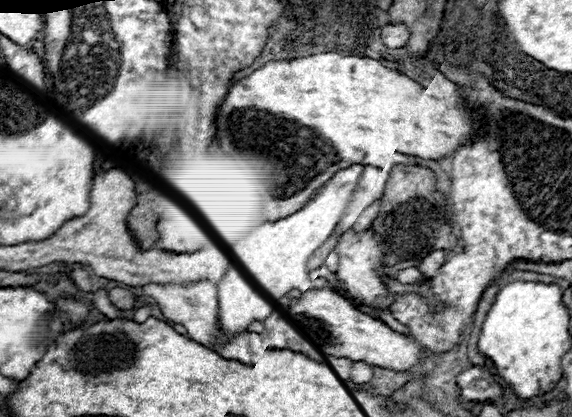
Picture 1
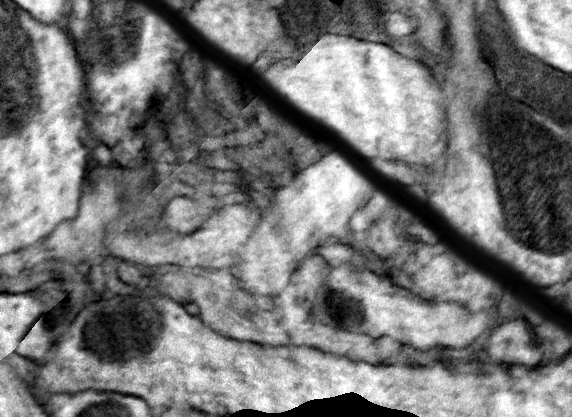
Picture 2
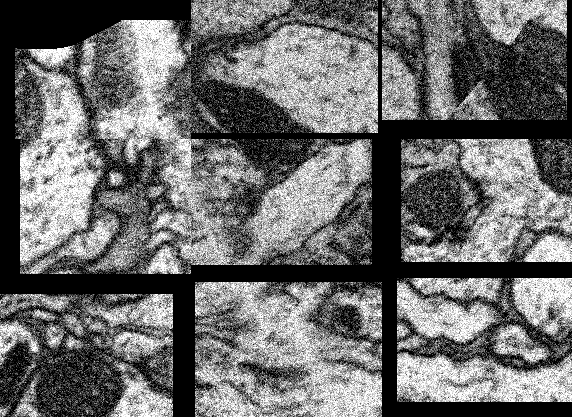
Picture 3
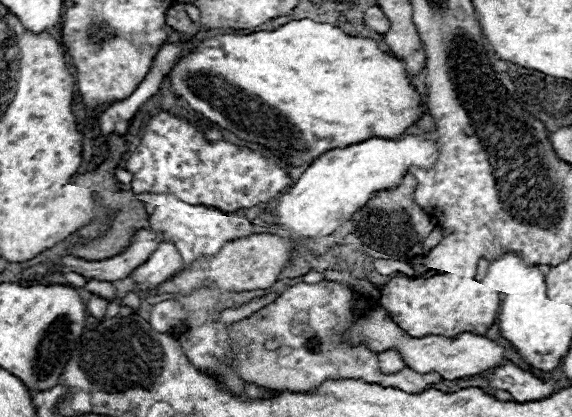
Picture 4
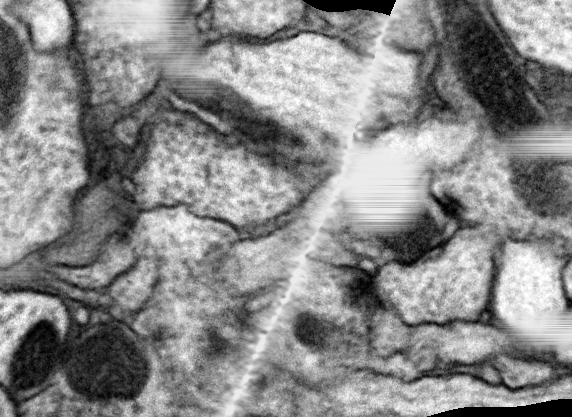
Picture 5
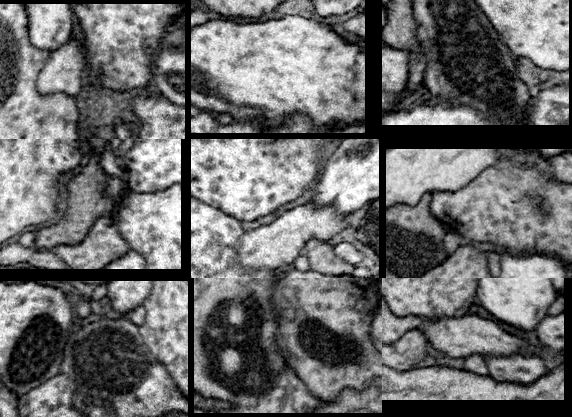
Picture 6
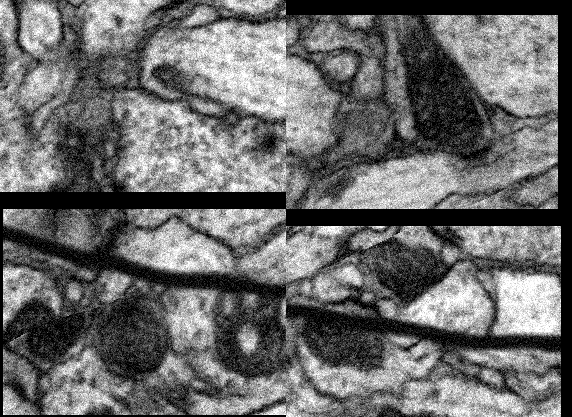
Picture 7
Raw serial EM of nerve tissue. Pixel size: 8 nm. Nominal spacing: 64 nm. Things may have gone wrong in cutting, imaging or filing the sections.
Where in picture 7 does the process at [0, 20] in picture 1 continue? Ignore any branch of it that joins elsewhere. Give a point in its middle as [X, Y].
[41, 29]

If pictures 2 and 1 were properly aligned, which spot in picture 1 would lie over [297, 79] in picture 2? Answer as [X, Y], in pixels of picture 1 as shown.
[285, 88]

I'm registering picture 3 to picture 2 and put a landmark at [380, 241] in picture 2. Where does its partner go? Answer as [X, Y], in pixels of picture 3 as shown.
[357, 240]

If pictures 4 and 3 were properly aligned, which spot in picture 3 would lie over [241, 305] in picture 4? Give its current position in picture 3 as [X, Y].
[223, 324]

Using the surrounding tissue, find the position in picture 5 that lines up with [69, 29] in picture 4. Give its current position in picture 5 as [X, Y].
[78, 42]

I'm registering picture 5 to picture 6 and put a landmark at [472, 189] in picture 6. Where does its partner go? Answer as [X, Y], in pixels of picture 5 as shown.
[471, 170]

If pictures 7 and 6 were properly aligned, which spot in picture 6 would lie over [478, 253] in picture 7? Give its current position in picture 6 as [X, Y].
[480, 238]

